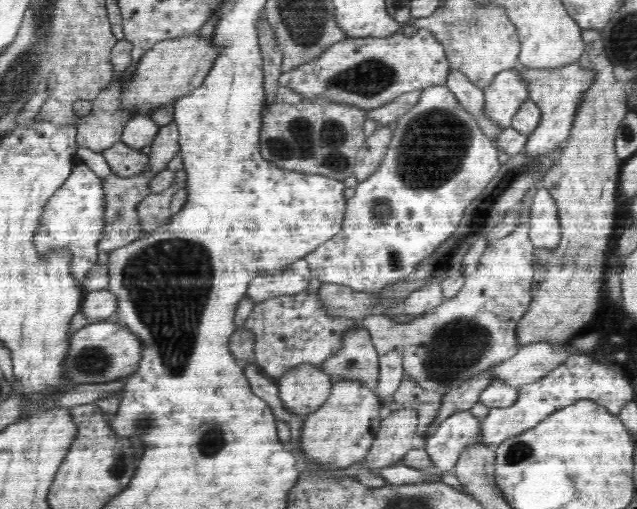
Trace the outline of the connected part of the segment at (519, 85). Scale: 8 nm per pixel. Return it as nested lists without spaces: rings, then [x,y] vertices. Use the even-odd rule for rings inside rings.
[[[518,67],[503,70],[490,86],[483,89],[486,106],[484,111],[490,119],[502,123],[502,127],[511,126],[511,119],[518,112],[520,105],[530,96],[529,84]]]

